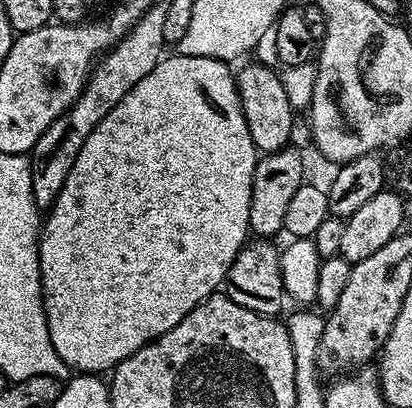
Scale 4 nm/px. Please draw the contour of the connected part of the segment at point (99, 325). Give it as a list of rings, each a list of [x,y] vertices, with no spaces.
[[[178,53],[172,55],[171,63],[170,59],[161,62],[157,69],[141,77],[141,81],[137,81],[137,85],[133,85],[133,89],[129,89],[129,93],[125,93],[125,97],[121,97],[121,101],[117,101],[105,117],[101,117],[97,129],[85,137],[85,145],[81,145],[81,153],[77,153],[77,161],[73,161],[73,169],[69,169],[69,177],[65,177],[65,185],[61,185],[61,193],[57,193],[55,204],[46,212],[41,223],[39,272],[49,341],[53,341],[57,357],[79,373],[110,372],[121,361],[133,357],[133,353],[146,343],[169,333],[169,329],[173,329],[173,325],[186,317],[202,299],[216,294],[224,286],[229,265],[233,265],[237,253],[249,239],[249,201],[253,193],[257,152],[241,109],[235,75],[223,61]]]

